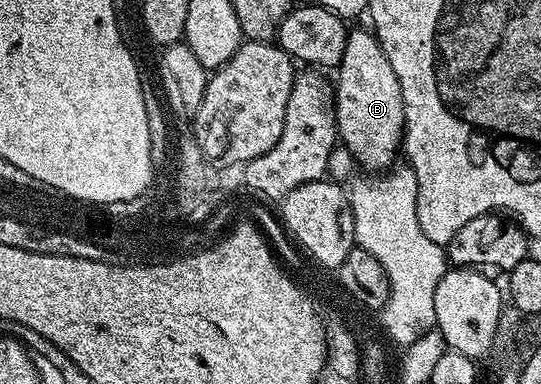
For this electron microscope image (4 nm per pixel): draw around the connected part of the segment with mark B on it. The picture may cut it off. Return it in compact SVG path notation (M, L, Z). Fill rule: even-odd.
M352 29L347 36L345 56L341 56L337 67L339 83L333 86L335 96L335 125L340 143L347 145L347 150L364 166L367 172L383 172L392 165L391 161L401 150L403 141L403 101L401 100L401 84L397 80L397 72L393 72L393 64L389 64L389 56L381 48L379 39L370 29Z

